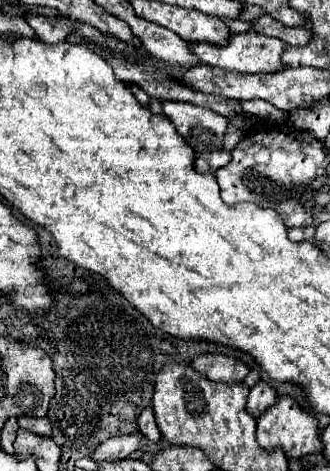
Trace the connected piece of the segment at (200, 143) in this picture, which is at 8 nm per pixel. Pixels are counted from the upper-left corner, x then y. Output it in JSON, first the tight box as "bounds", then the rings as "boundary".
{"bounds":[162,101,228,151],"boundary":[[[162,101],[162,113],[174,123],[178,133],[192,145],[194,151],[222,151],[228,119],[204,107]]]}

